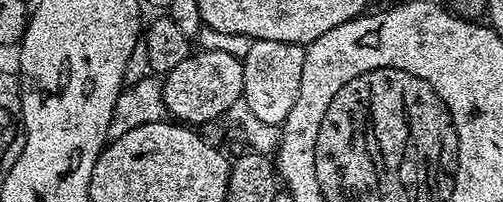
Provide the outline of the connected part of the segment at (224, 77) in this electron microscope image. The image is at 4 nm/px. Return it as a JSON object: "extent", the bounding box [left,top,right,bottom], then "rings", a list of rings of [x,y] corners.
{"extent":[161,50,243,125],"rings":[[[194,50],[175,69],[164,72],[161,92],[166,112],[182,125],[201,125],[220,120],[243,98],[243,62],[231,53]]]}

